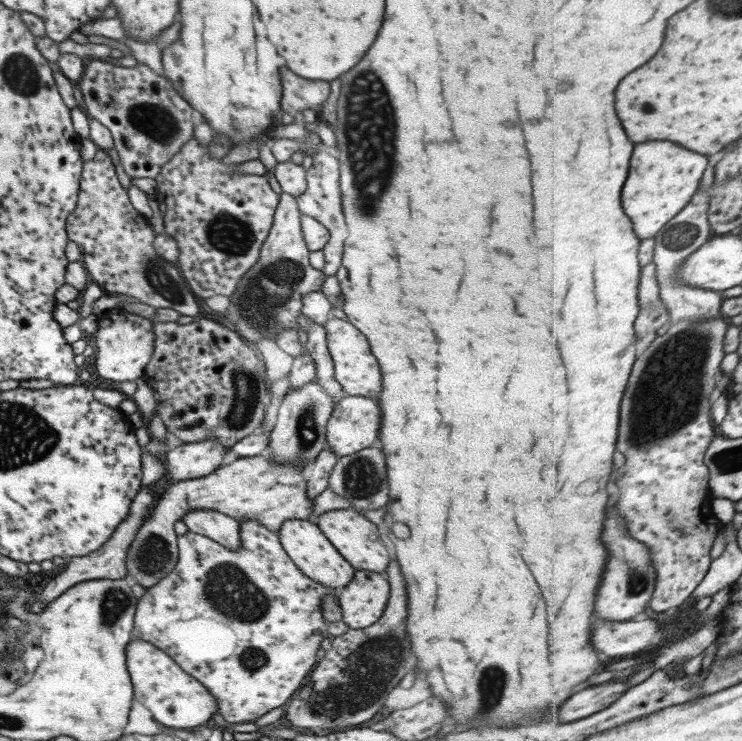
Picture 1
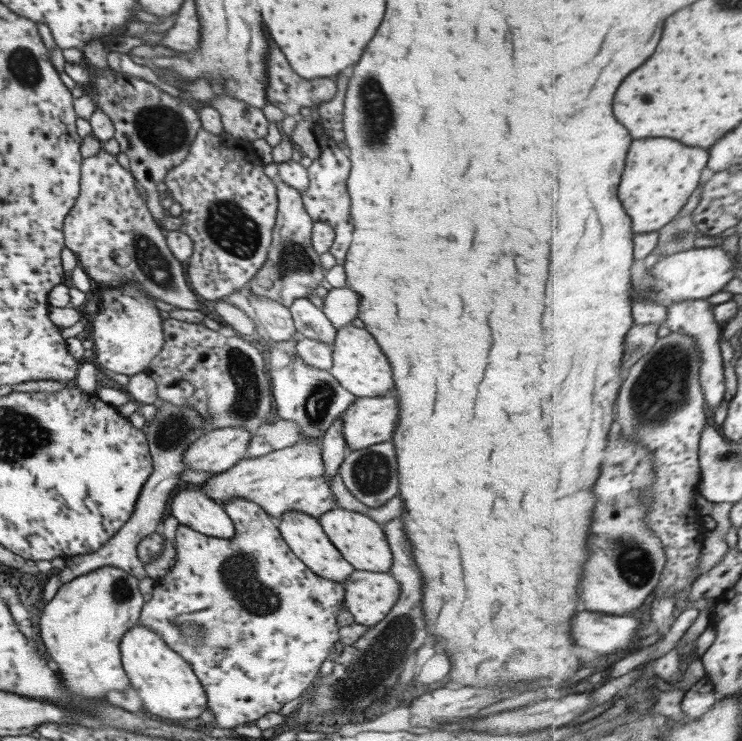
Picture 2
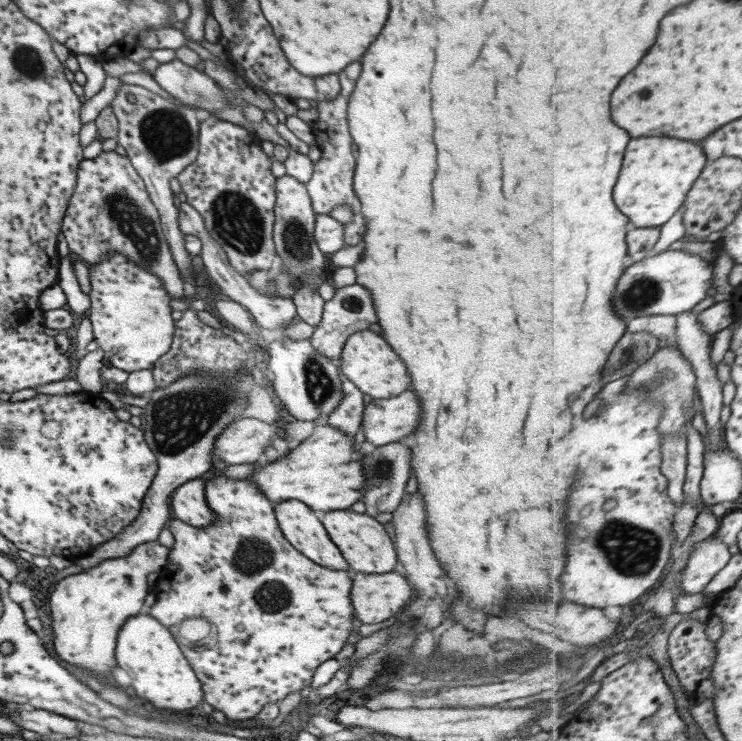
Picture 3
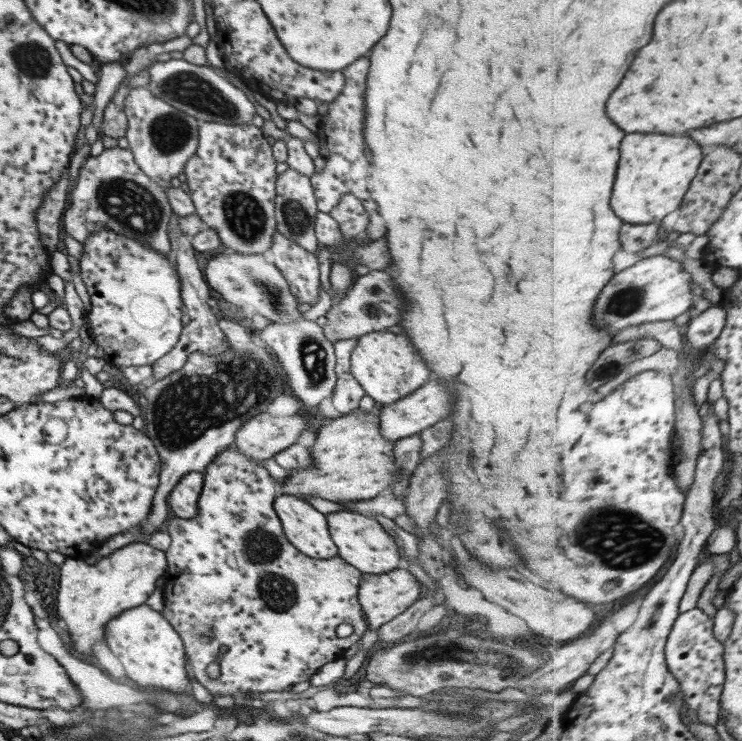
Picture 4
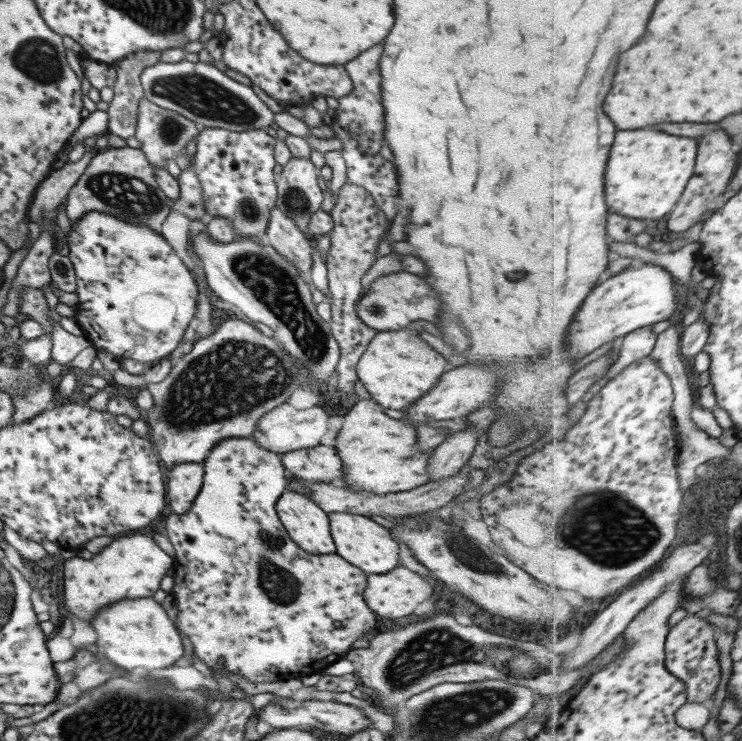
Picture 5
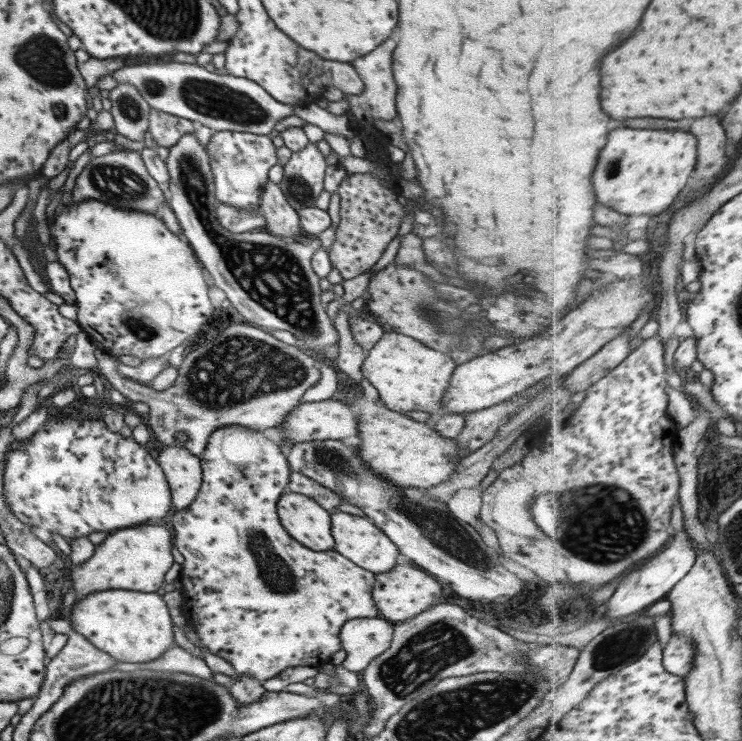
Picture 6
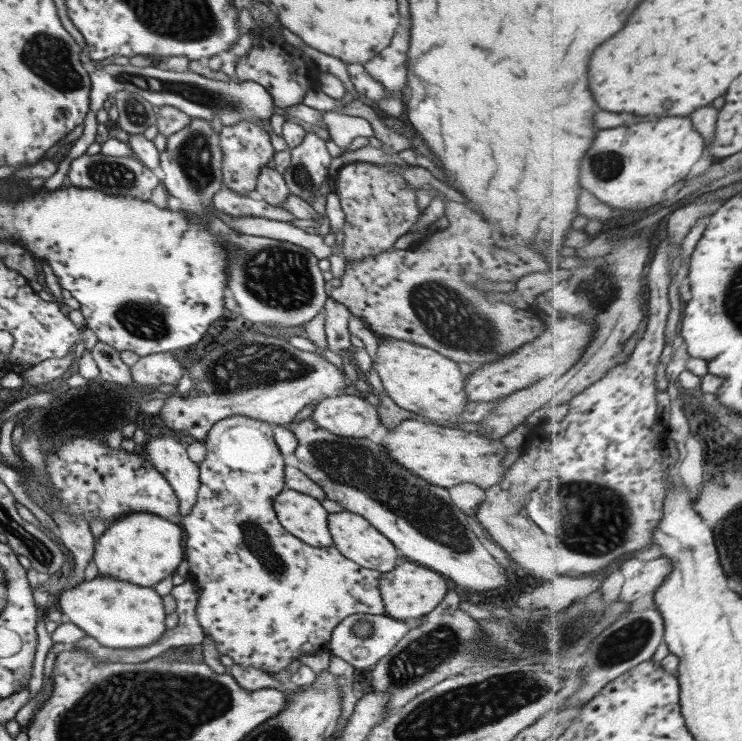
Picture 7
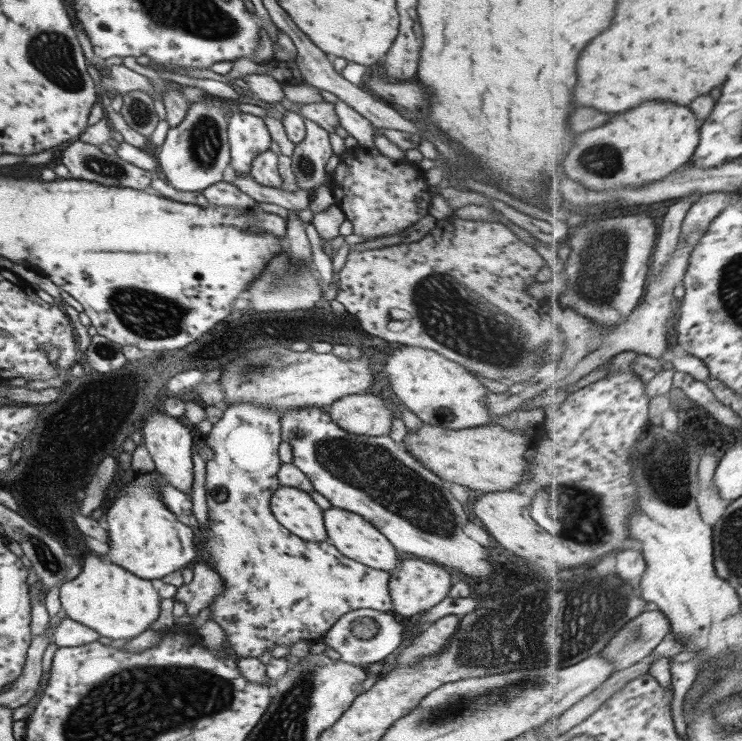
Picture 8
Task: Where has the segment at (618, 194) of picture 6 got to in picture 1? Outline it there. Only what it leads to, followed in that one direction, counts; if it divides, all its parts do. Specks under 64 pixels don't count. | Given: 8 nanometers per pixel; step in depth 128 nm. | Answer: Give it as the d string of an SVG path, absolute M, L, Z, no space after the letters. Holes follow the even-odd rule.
M645 142L637 144L633 154L633 174L623 190L624 212L632 218L634 230L640 240L656 239L659 232L692 201L700 190L705 171L708 169L707 156L687 150L675 142Z

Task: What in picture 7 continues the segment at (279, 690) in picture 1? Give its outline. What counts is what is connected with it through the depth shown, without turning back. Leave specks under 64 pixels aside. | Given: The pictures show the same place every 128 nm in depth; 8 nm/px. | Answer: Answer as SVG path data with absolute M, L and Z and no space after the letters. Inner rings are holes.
M233 415L212 424L203 438L202 444L205 445L206 454L203 461L198 464L199 490L195 504L191 507L189 515L177 520L183 532L184 559L189 566L188 580L197 582L198 601L195 607L195 616L203 634L212 638L221 657L228 656L232 658L232 662L236 665L253 667L271 676L273 673L285 668L291 660L297 660L297 657L303 653L327 652L331 631L346 616L355 613L384 614L383 601L379 596L378 586L380 573L377 570L369 570L355 564L355 562L345 558L334 545L321 548L306 545L290 532L285 531L276 520L272 502L273 498L285 489L285 484L283 456L281 456L275 445L275 441L273 441L273 432L271 431L273 428L274 425L268 422L241 415Z

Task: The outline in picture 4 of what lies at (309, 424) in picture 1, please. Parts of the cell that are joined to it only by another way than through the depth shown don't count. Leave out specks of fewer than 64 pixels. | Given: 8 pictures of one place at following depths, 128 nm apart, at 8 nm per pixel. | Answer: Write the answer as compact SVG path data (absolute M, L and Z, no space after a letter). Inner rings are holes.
M209 253L201 258L201 263L206 283L226 302L237 308L249 306L253 312L270 320L258 336L279 362L289 392L307 408L317 406L332 394L336 381L333 345L315 321L301 318L302 312L297 310L300 302L291 294L284 276L269 261L267 254Z

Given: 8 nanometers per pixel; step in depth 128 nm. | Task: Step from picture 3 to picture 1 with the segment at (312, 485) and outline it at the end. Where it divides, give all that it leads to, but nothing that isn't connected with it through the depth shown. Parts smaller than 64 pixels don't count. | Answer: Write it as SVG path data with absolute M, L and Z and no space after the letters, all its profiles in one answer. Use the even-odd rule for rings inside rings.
M264 453L255 457L238 458L206 476L169 486L158 497L147 519L141 523L135 538L127 547L124 578L145 589L165 578L178 559L173 524L181 520L189 510L215 510L237 522L253 520L275 533L284 521L308 519L312 513L312 500L305 494L305 476L302 472L301 468L291 464L275 464Z

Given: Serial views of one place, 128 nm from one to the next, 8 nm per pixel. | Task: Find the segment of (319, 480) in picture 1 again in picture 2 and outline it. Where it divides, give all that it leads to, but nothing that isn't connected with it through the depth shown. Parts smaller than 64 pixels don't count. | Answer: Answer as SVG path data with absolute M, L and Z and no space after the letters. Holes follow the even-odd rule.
M339 415L327 427L320 438L319 454L323 462L323 474L325 478L333 478L339 466L344 460L346 451L346 440L342 433L342 416Z

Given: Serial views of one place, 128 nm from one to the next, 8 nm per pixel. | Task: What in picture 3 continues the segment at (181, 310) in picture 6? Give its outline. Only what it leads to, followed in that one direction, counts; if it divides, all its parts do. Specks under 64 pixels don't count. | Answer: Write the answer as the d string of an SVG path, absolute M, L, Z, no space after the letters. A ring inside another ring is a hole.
M107 253L102 256L99 264L88 267L88 281L90 289L86 296L86 303L90 305L88 319L92 326L92 340L103 350L104 364L127 373L149 369L169 350L174 331L175 318L169 307L170 296L162 285L161 279L137 266L133 261L128 261L128 258L121 253Z

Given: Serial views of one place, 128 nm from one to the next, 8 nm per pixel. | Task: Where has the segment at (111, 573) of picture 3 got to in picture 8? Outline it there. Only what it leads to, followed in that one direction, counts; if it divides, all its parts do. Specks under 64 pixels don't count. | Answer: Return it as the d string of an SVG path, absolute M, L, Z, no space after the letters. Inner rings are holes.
M155 469L132 475L132 481L117 494L102 518L102 525L108 533L107 560L128 573L156 584L162 576L189 564L196 554L193 532L178 522L169 510L165 510L165 503L159 496L161 484L165 482Z

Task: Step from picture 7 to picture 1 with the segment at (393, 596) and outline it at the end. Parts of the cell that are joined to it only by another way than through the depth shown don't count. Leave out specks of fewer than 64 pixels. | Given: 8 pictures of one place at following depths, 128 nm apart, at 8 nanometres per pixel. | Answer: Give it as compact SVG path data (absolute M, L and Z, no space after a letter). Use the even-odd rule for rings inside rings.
M355 570L347 586L335 596L342 620L349 629L371 626L383 612L389 596L389 584L378 573Z

